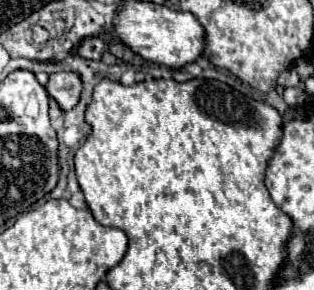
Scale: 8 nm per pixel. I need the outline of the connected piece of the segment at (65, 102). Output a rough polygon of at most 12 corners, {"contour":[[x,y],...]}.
{"contour":[[75,73],[49,75],[45,89],[63,111],[77,105],[83,87]]}

